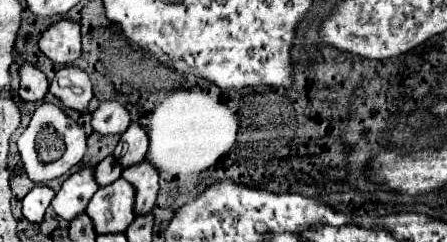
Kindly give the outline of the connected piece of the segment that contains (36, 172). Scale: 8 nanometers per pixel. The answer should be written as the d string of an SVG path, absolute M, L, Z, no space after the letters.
M43 101L35 109L27 129L17 139L17 149L27 177L35 183L45 183L65 175L73 165L77 165L83 159L87 149L85 141L87 141L87 133L75 119L71 119L59 105Z

